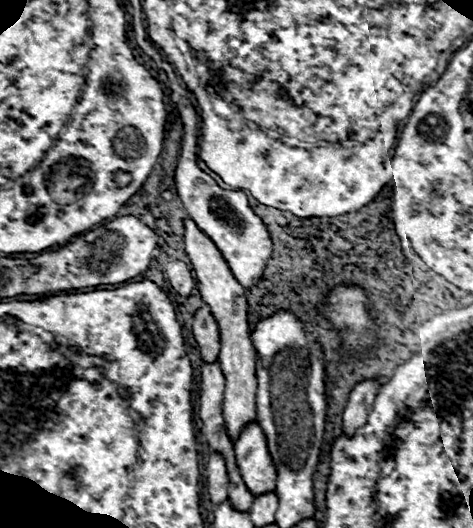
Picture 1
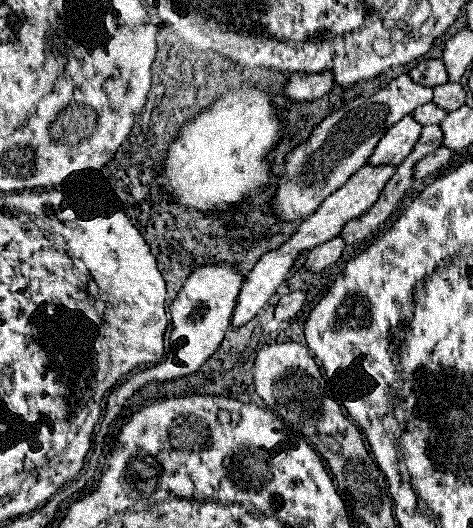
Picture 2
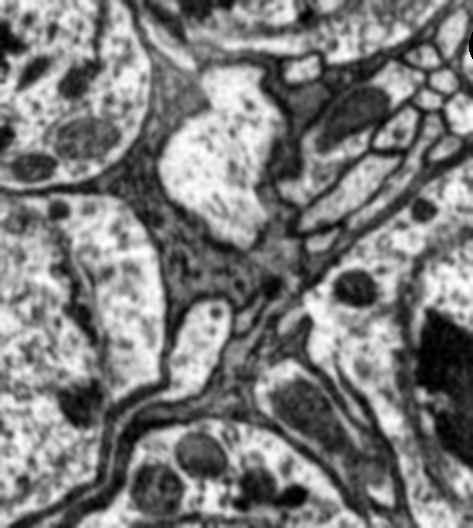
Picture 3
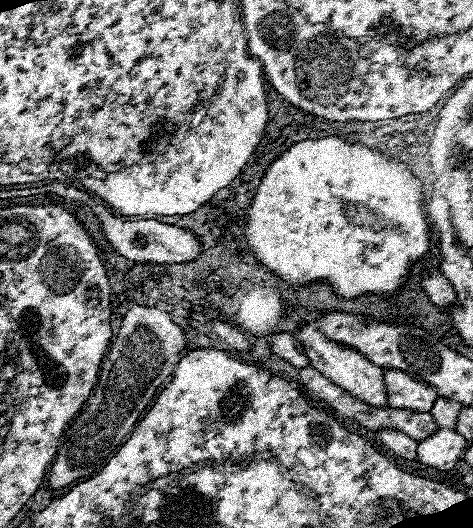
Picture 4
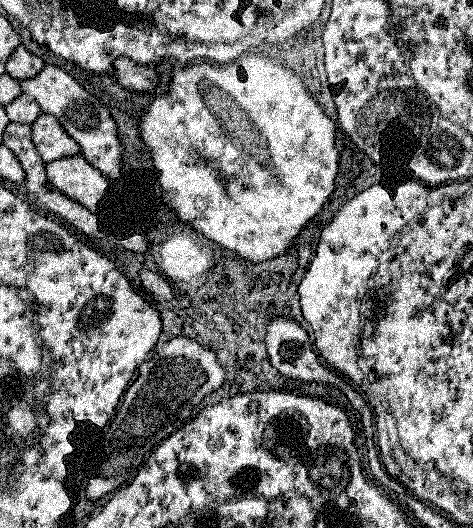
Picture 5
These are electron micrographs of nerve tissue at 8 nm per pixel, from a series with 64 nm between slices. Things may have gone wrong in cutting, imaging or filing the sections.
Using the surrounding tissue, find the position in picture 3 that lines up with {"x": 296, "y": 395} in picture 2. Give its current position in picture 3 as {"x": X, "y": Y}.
{"x": 296, "y": 411}

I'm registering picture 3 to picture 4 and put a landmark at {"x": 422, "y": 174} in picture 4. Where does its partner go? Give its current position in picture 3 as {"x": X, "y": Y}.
{"x": 198, "y": 47}

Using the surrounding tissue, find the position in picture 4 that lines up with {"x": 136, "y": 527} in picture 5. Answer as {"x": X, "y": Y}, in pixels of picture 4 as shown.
{"x": 19, "y": 442}

